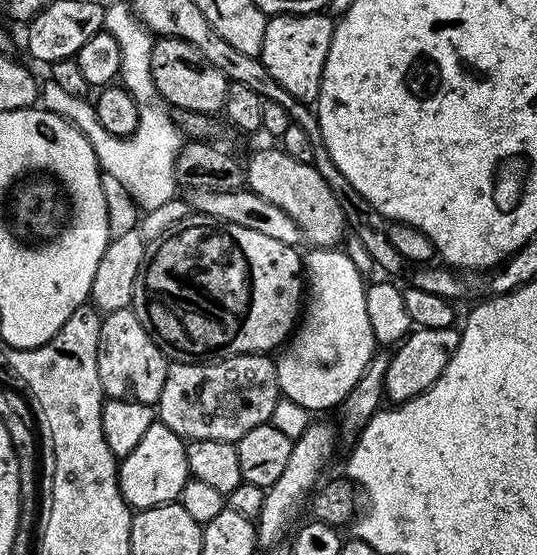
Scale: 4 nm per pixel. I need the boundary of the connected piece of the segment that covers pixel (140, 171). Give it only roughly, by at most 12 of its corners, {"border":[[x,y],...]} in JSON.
{"border":[[150,78],[139,128],[120,138],[92,101],[42,85],[39,102],[83,132],[142,211],[179,190],[183,134]]}

